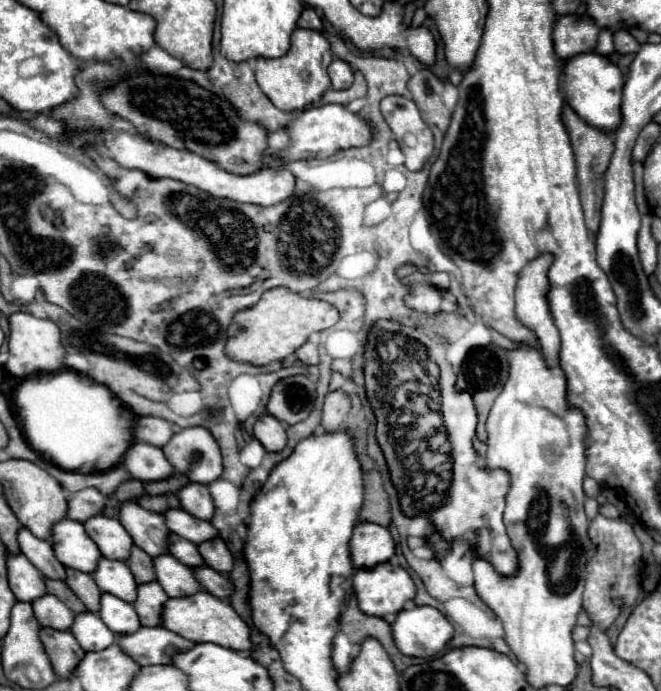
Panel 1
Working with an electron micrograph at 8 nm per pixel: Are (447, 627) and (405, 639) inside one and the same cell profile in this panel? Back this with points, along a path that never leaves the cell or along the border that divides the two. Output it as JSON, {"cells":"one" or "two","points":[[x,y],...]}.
{"cells":"one","points":[[433,636],[406,627]]}

